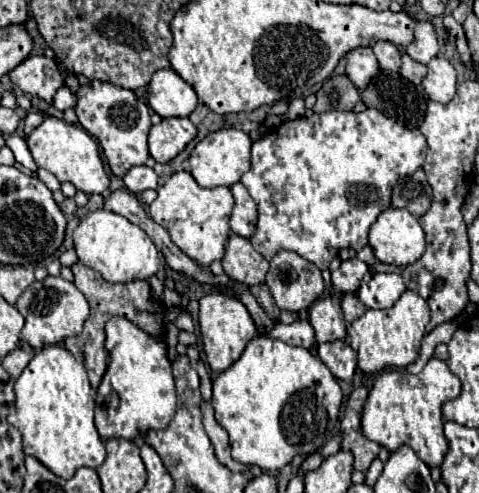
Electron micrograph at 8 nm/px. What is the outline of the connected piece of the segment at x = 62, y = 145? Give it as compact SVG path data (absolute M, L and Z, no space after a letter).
M46 116L44 122L26 138L26 142L34 156L34 162L40 168L52 172L60 182L72 182L78 190L86 194L104 194L108 190L110 180L100 160L98 142L80 124L66 124L60 118Z

